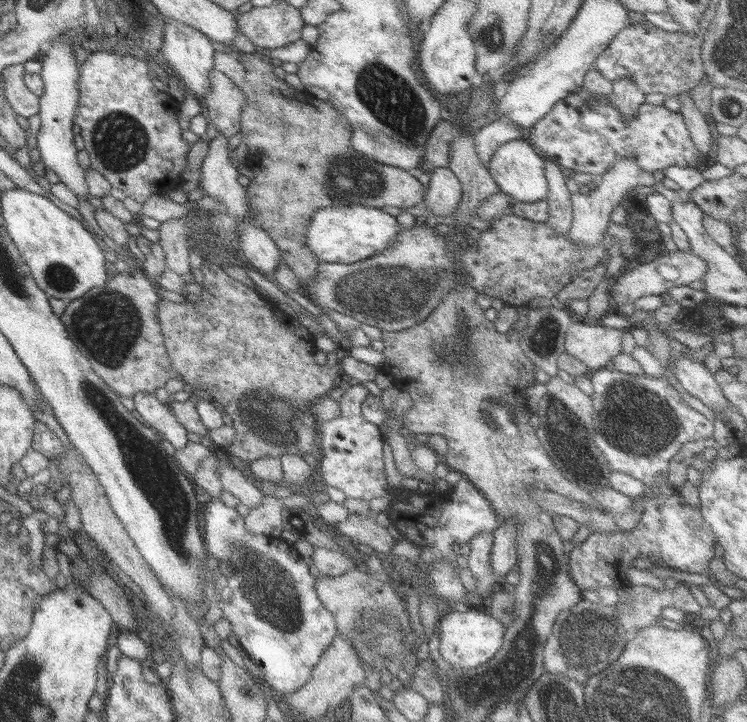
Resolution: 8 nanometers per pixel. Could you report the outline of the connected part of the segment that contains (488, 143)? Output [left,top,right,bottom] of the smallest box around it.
[472,115,525,168]

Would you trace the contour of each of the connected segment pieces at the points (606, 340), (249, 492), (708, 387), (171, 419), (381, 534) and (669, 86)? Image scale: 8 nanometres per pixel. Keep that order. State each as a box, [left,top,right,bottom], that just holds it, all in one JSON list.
[[564,319,622,372],[216,462,261,509],[672,357,728,412],[131,392,188,449],[335,513,394,554],[591,21,704,98]]

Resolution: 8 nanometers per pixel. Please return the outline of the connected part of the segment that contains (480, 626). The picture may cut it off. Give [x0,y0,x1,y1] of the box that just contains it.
[435,607,505,670]

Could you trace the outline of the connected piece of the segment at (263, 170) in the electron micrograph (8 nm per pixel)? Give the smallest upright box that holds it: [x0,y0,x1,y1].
[212,51,425,288]

